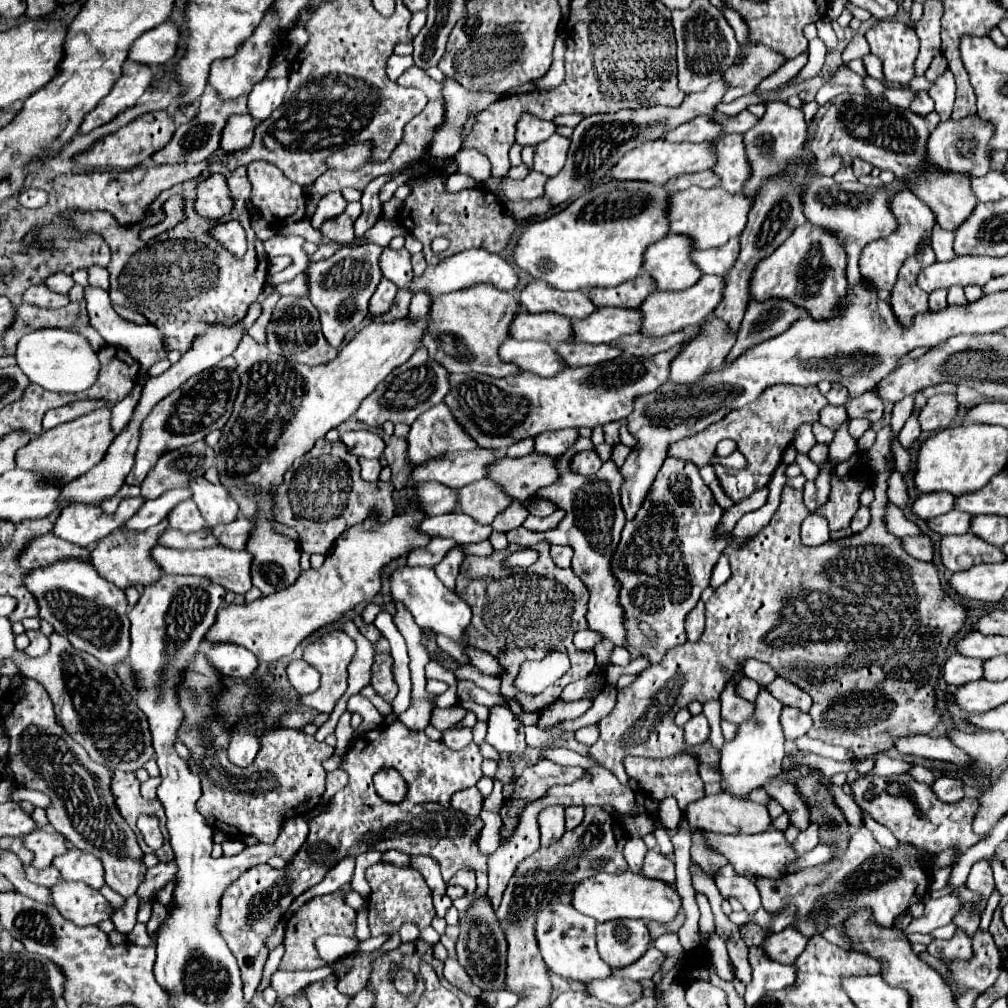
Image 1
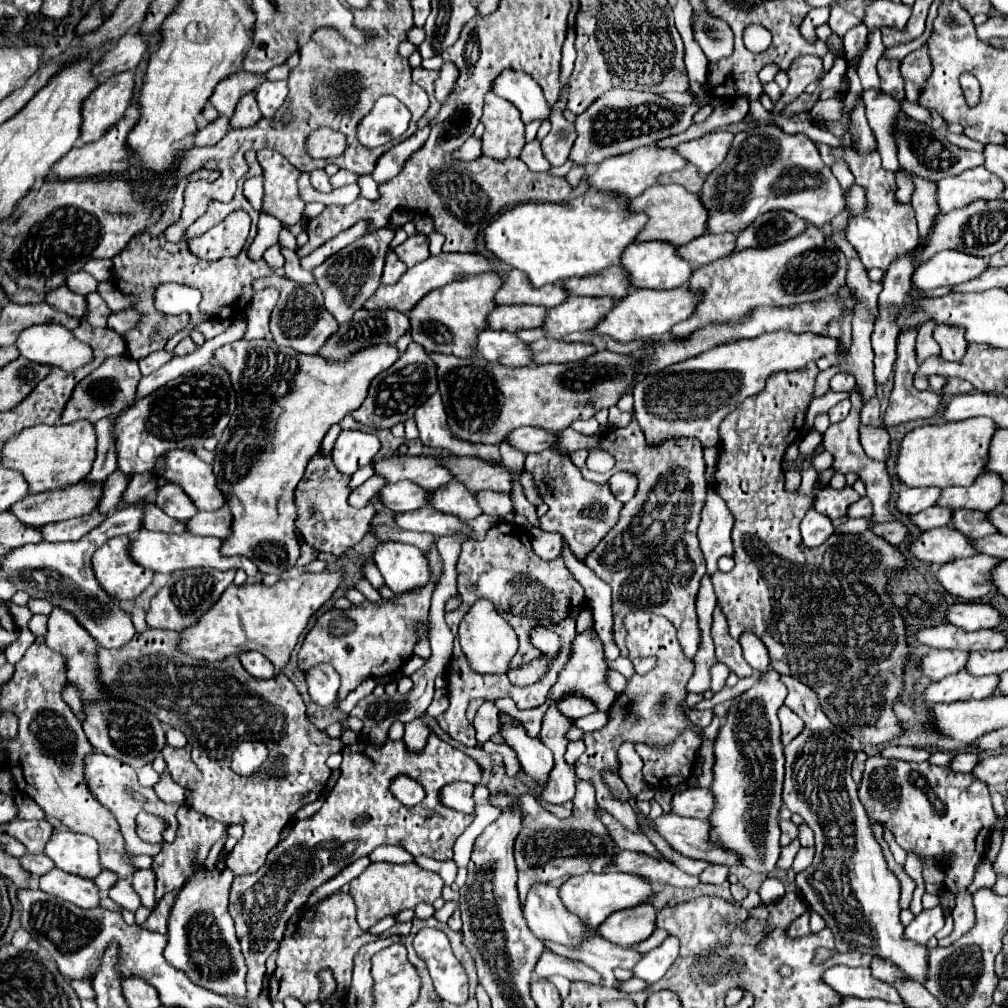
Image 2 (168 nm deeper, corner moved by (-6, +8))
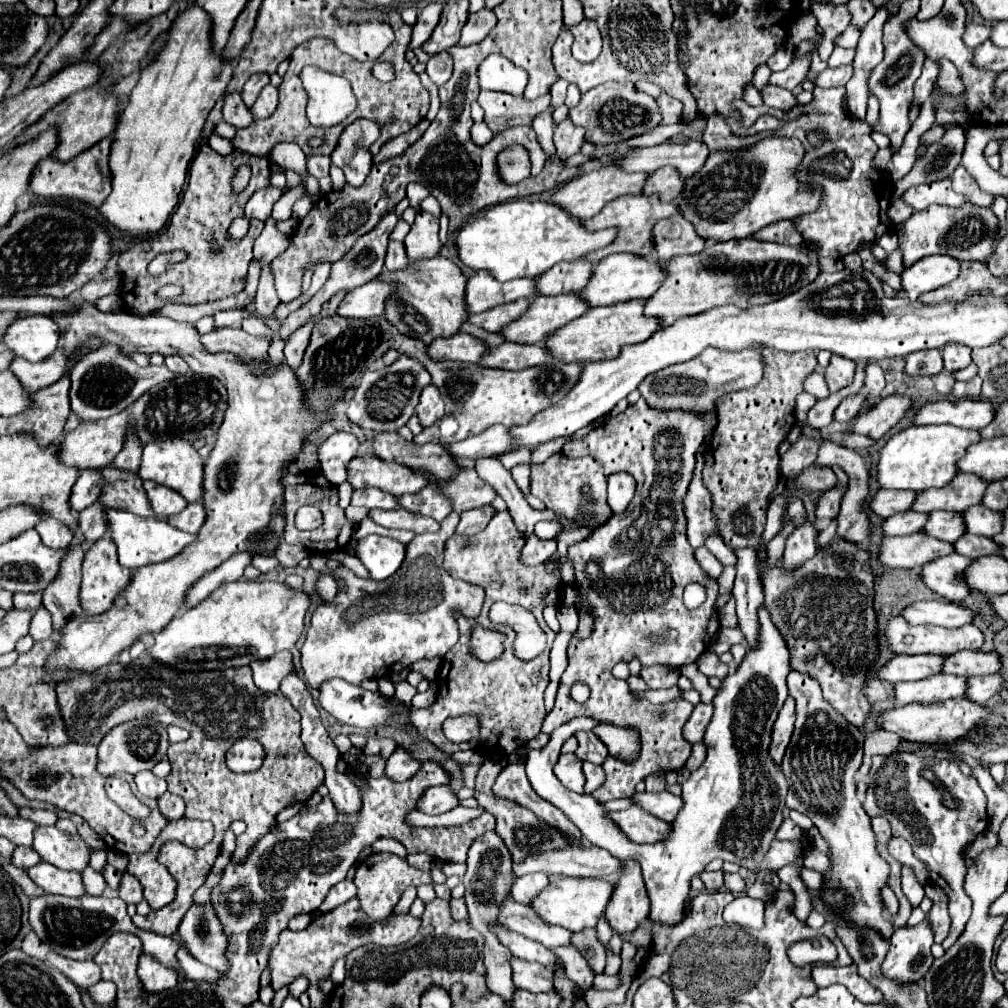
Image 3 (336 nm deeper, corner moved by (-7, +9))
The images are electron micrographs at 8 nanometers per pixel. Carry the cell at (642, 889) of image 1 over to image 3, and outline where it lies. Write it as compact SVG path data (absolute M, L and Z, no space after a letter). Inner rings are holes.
M562 877L552 881L536 901L532 909L550 925L560 925L570 931L584 931L598 925L598 919L604 915L604 909L614 893L614 883L604 879L580 879L580 877Z

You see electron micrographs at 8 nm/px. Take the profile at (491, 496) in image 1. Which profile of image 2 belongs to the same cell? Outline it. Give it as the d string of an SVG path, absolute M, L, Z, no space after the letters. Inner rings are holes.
M451 480L445 486L441 486L439 490L433 490L429 494L431 494L431 498L427 498L429 506L443 514L451 514L451 516L457 516L463 520L477 518L481 514L475 494L471 490L467 490L463 484L459 484L457 480Z

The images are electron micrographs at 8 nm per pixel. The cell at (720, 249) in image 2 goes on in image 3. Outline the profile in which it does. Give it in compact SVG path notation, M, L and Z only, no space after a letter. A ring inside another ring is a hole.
M682 215L662 219L654 227L654 243L660 261L670 261L678 255L696 255L704 251L706 239L698 237L692 223L688 223Z

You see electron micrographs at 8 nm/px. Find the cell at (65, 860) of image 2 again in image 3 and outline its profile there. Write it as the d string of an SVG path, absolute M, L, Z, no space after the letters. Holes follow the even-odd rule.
M38 827L32 847L40 853L42 861L52 863L52 865L56 865L60 869L66 869L66 871L84 871L88 867L88 863L90 863L90 849L84 843L84 839L80 839L78 835L60 831L56 827Z

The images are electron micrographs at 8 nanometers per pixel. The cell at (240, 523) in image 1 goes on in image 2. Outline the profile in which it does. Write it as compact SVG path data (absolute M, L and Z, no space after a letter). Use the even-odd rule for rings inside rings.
M227 506L213 512L197 512L193 518L187 520L185 526L191 534L227 538L231 532L231 512Z

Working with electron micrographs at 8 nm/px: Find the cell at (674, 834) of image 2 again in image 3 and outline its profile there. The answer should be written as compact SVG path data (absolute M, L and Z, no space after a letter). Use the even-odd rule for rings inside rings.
M632 805L626 811L614 811L610 817L616 821L616 825L620 825L628 839L636 843L658 843L664 841L672 831L672 823L652 817L652 813L646 813L638 805Z

